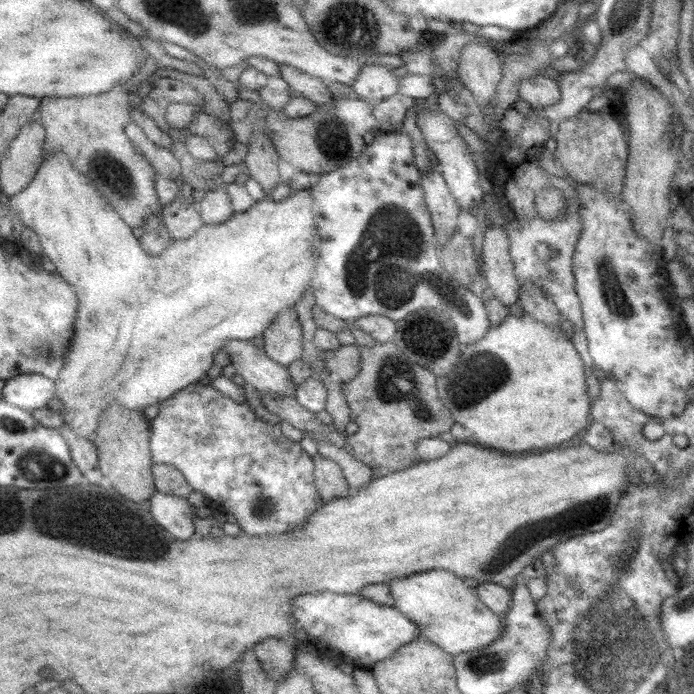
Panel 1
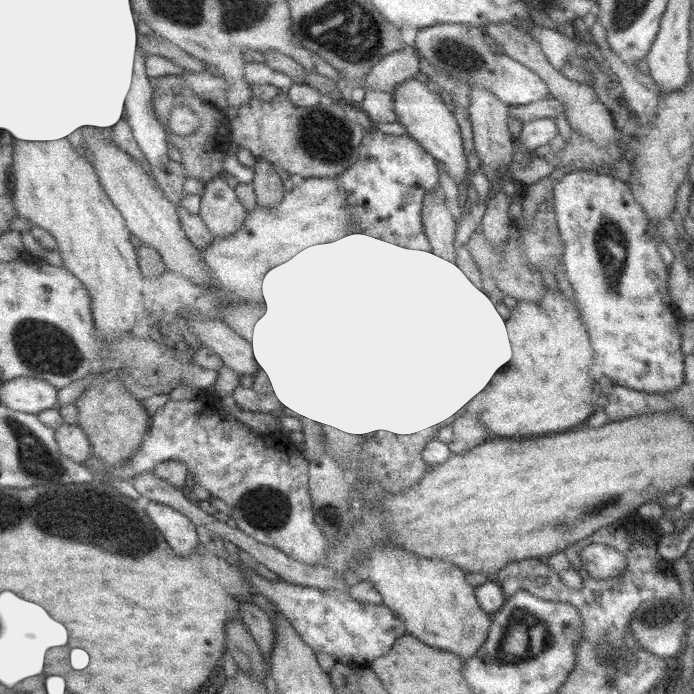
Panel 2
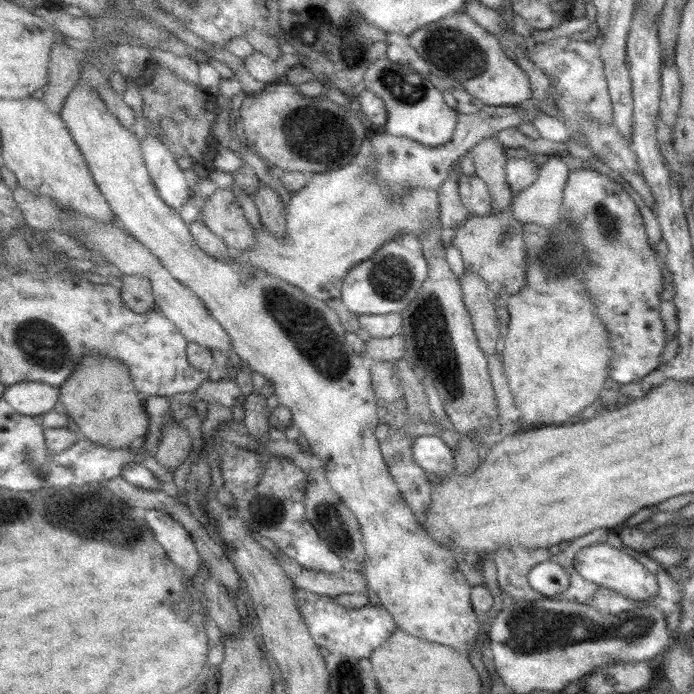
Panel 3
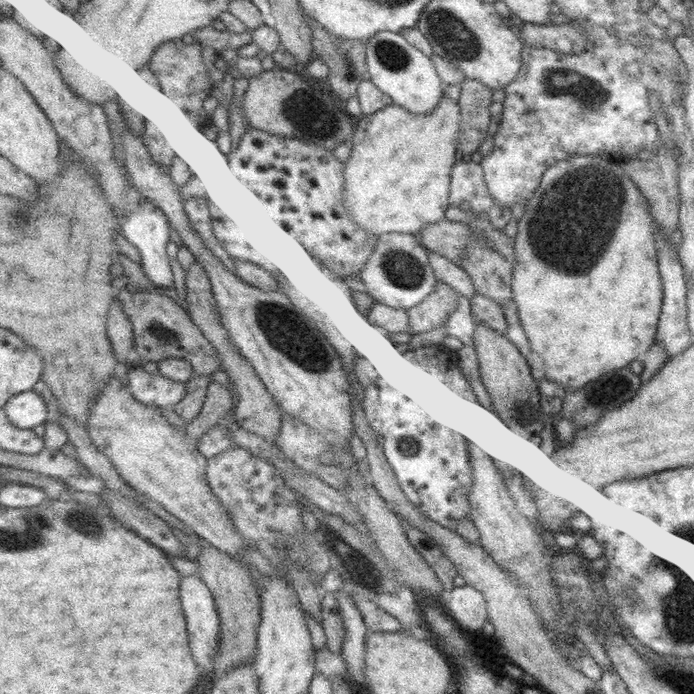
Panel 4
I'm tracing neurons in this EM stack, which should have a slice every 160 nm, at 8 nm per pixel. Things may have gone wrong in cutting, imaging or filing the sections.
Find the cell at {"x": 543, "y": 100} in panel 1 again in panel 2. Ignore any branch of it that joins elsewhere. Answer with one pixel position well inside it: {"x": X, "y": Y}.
{"x": 457, "y": 50}

